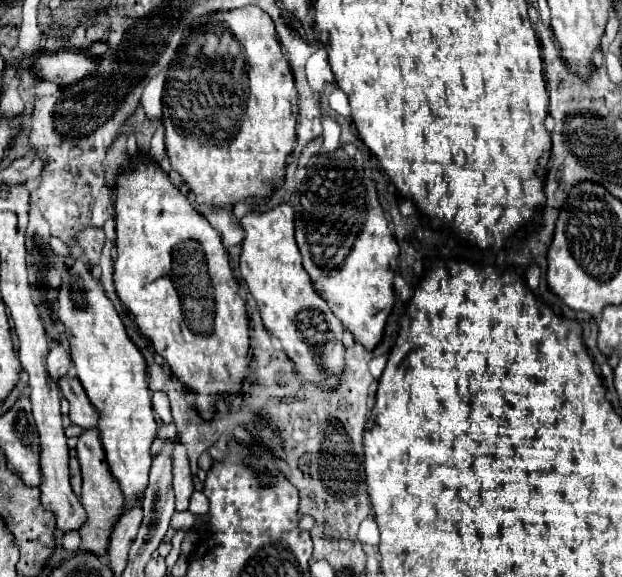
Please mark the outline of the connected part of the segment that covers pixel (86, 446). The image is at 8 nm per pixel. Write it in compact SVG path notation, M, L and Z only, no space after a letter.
M84 431L78 437L78 445L76 445L76 453L78 453L78 461L82 467L82 505L88 513L88 521L86 525L80 529L80 551L88 551L88 553L96 553L96 557L104 557L106 549L108 549L108 541L110 541L110 533L116 525L116 521L120 519L120 515L124 513L122 509L122 491L118 487L118 483L114 481L114 477L108 473L108 465L104 459L104 451L100 445L100 437L96 431Z

